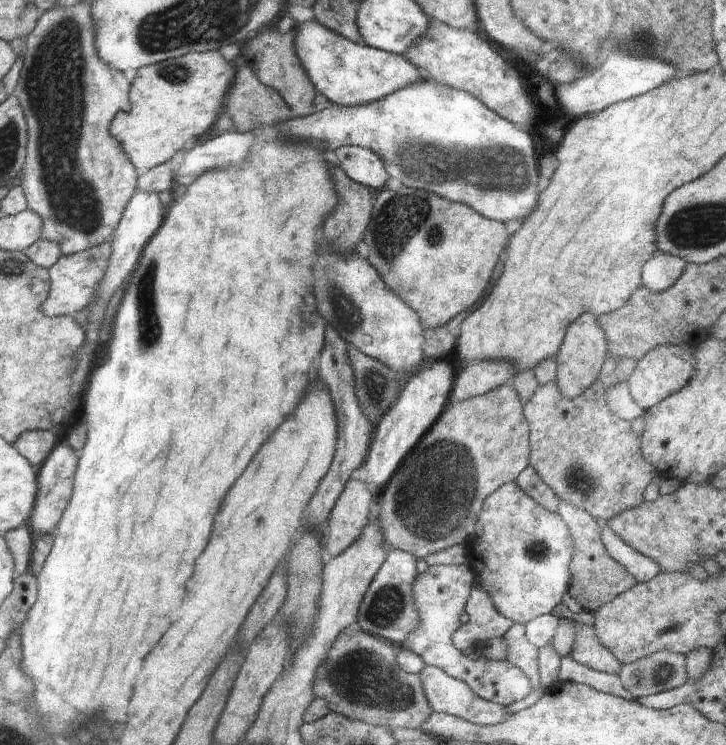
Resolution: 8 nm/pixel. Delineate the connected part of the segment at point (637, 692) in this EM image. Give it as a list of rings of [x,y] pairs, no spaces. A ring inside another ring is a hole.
[[[669,650],[654,651],[634,662],[624,663],[618,675],[634,699],[675,689],[689,680],[685,656]]]

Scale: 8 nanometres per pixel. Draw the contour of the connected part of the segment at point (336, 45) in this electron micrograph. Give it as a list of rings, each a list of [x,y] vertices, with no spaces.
[[[316,19],[306,22],[295,20],[295,37],[293,40],[295,53],[300,59],[308,78],[312,81],[320,98],[331,101],[336,105],[354,106],[378,100],[402,87],[413,85],[424,79],[424,74],[414,66],[405,55],[389,53],[366,44],[355,43],[333,30],[327,29]]]

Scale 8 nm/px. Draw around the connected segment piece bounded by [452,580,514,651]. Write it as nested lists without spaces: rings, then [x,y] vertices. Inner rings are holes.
[[[477,580],[473,582],[465,611],[469,620],[466,624],[458,627],[452,637],[454,646],[461,651],[470,646],[479,648],[485,641],[500,639],[514,624],[495,609],[488,593]]]

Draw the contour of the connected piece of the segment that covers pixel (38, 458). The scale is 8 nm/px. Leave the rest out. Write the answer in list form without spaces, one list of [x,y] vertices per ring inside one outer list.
[[[26,431],[12,445],[34,466],[40,467],[54,449],[55,440],[52,431]]]

